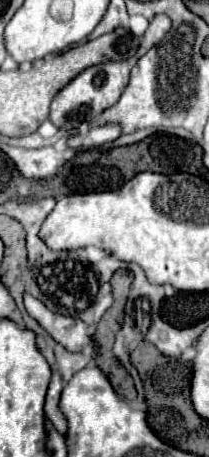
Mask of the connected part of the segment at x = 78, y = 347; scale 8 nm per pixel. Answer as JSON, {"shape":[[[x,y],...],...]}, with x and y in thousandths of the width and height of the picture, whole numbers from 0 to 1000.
{"shape":[[[115,643],[115,670],[153,696],[172,696],[201,718],[316,766],[335,770],[392,770],[411,753],[440,753],[440,735],[421,731],[421,713],[392,700],[287,691],[211,674],[163,648]]]}

